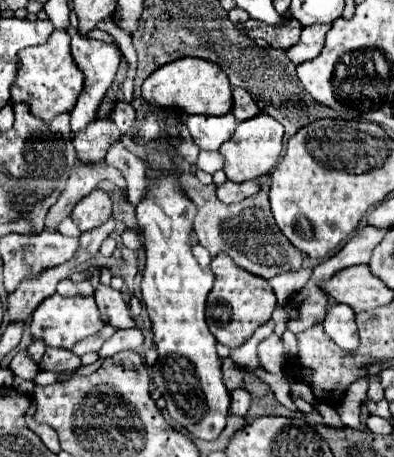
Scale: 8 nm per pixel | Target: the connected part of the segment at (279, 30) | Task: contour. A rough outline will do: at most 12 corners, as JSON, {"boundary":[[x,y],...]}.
{"boundary":[[249,18],[243,22],[249,38],[261,38],[283,50],[301,34],[301,22],[289,18],[281,26]]}

